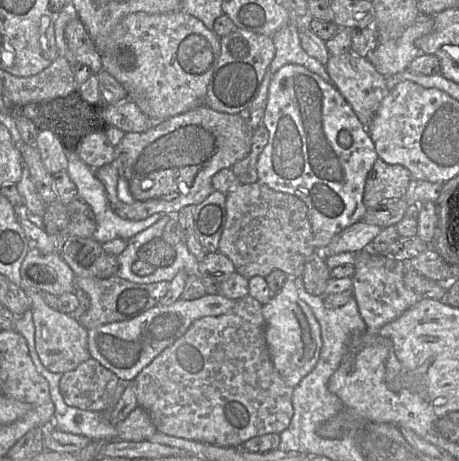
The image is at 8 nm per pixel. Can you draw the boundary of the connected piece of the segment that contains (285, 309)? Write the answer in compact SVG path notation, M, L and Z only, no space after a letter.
M288 275L282 289L263 305L265 338L272 363L287 386L295 388L316 365L321 346L320 325L310 307L298 296L294 276Z

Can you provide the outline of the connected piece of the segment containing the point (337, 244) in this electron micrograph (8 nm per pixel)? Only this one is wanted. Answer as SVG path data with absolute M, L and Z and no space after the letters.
M363 221L356 222L336 234L330 243L316 250L321 258L343 252L359 252L369 248L373 239L381 232L382 228L377 225L367 224Z

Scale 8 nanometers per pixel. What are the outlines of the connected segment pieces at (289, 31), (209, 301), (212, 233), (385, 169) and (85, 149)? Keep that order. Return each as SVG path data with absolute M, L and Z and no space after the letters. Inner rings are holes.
M288 24L282 27L273 34L272 40L275 46L275 57L269 66L272 74L284 65L298 64L331 83L325 66L315 58L310 57L301 47L295 25Z
M207 293L194 300L179 299L167 306L156 305L132 319L87 329L88 351L92 359L116 374L121 382L129 383L164 349L182 337L195 320L225 314L234 304L235 300L221 294Z
M214 190L193 210L193 232L207 253L219 250L226 221L226 194Z
M377 159L367 174L363 203L366 208L373 208L390 200L404 198L411 173L399 164L388 164Z
M104 128L91 132L76 148L78 157L92 169L97 169L114 160L115 147L110 144L105 132Z

